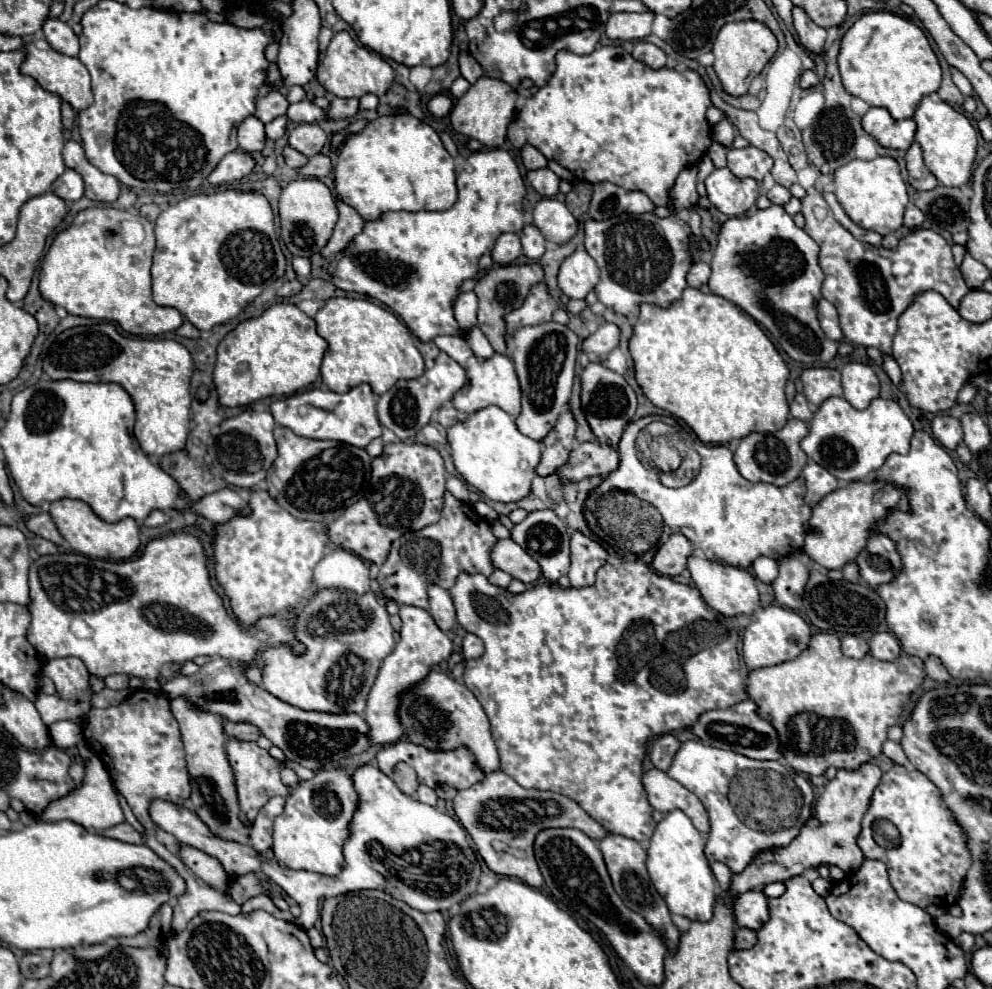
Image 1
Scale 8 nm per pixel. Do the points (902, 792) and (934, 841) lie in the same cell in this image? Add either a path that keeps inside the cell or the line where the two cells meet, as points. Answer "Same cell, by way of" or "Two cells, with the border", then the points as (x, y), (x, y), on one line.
Same cell, by way of (919, 816)

